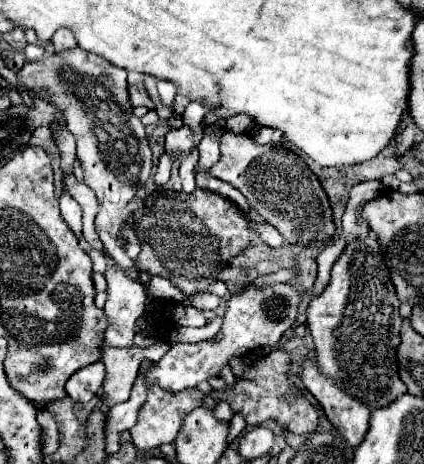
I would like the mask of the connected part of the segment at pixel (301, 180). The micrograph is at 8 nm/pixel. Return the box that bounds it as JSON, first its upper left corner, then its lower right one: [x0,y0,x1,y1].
[209,130,333,244]

